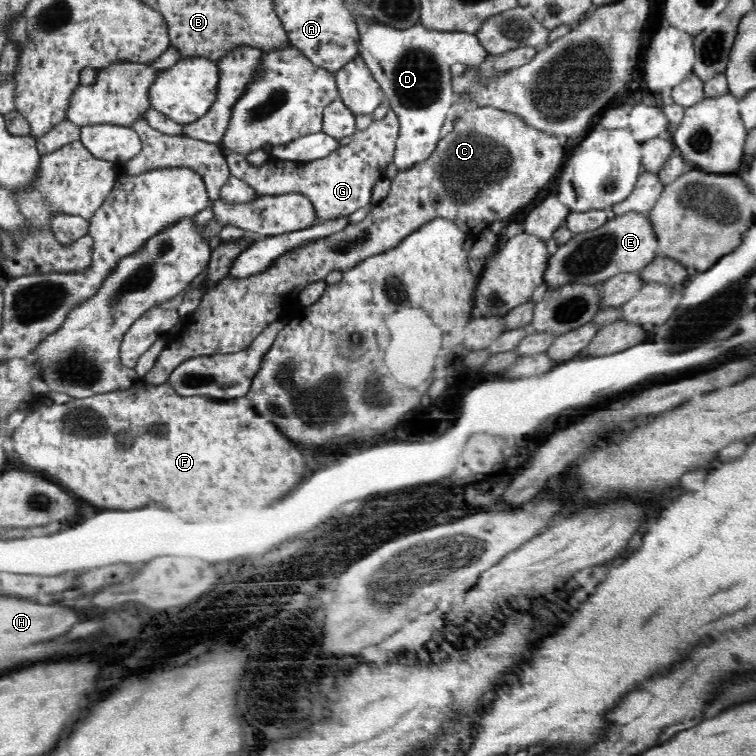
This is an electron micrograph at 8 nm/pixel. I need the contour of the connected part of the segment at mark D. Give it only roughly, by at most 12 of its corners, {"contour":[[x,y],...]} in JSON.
{"contour":[[355,17],[359,55],[399,120],[394,164],[426,161],[475,34]]}

